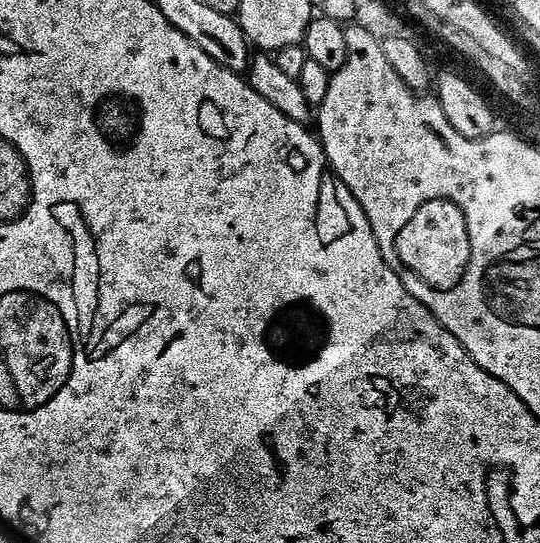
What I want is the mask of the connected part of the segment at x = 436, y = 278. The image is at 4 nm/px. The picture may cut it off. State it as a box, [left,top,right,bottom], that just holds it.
[390,196,470,294]

